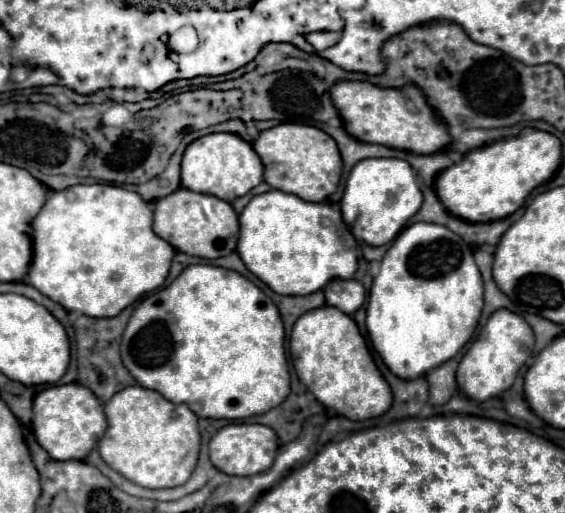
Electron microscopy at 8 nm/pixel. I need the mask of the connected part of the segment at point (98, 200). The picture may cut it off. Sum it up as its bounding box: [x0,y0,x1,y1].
[28,185,176,317]

